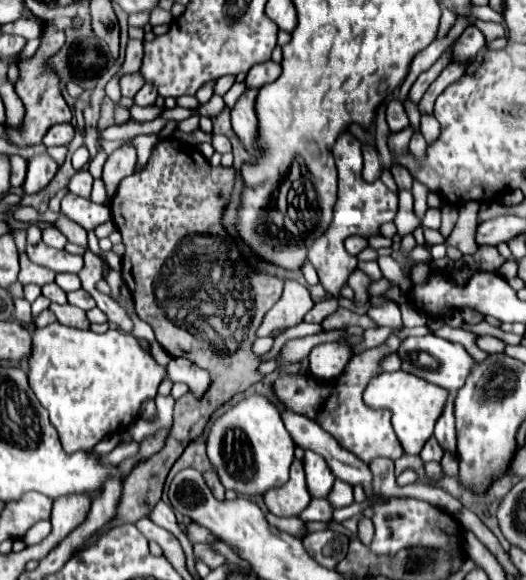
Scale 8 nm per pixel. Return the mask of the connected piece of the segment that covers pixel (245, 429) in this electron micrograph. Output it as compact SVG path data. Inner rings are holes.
M249 395L241 399L237 405L219 415L219 419L213 421L207 433L207 457L215 467L223 487L245 495L263 495L267 489L283 485L289 479L289 465L293 461L293 451L295 443L281 421L279 409L265 395Z

